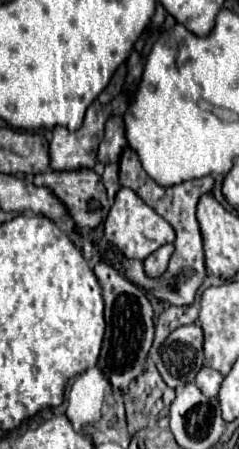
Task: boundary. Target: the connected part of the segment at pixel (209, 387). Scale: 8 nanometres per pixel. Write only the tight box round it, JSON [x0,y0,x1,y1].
[195,367,223,397]

